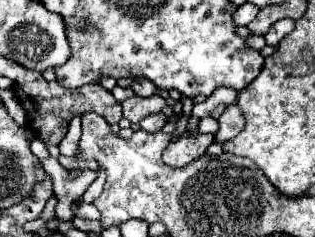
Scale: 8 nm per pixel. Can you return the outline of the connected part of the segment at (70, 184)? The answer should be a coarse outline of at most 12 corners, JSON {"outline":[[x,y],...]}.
{"outline":[[42,160],[60,200],[56,218],[72,220],[70,206],[96,180],[84,168],[76,178],[58,160]]}

